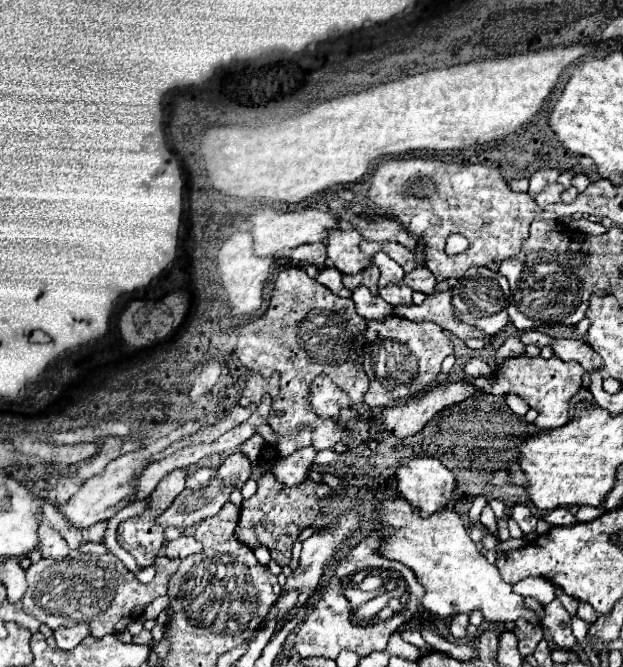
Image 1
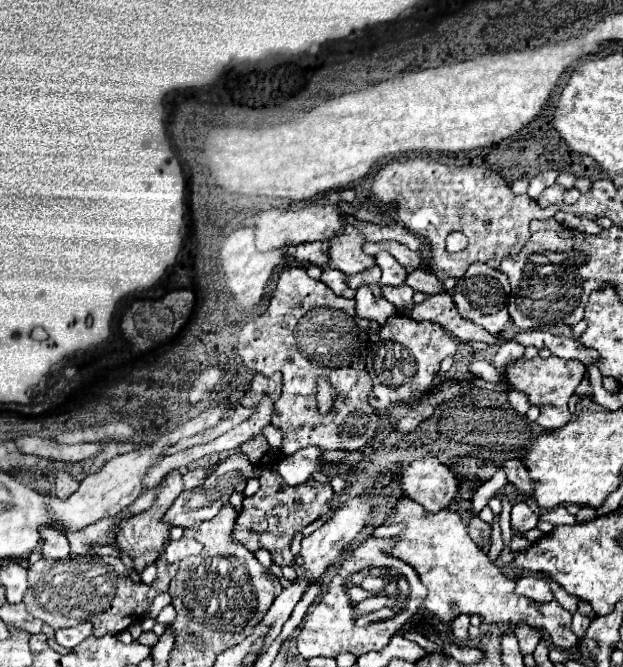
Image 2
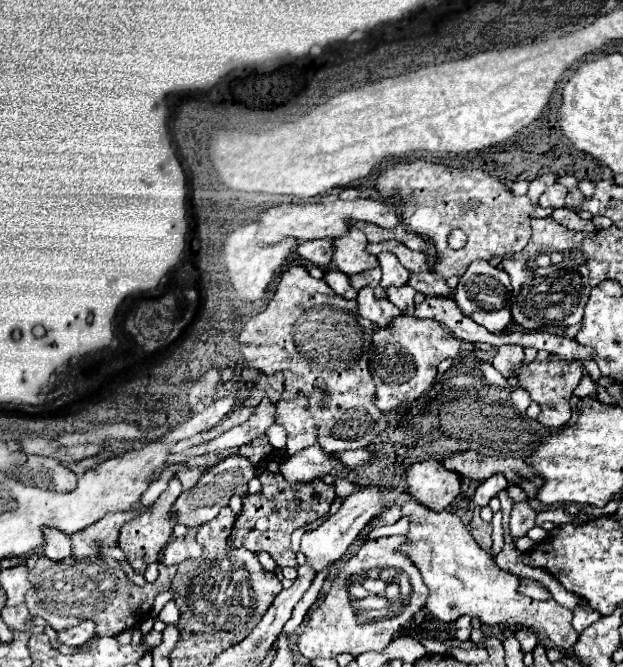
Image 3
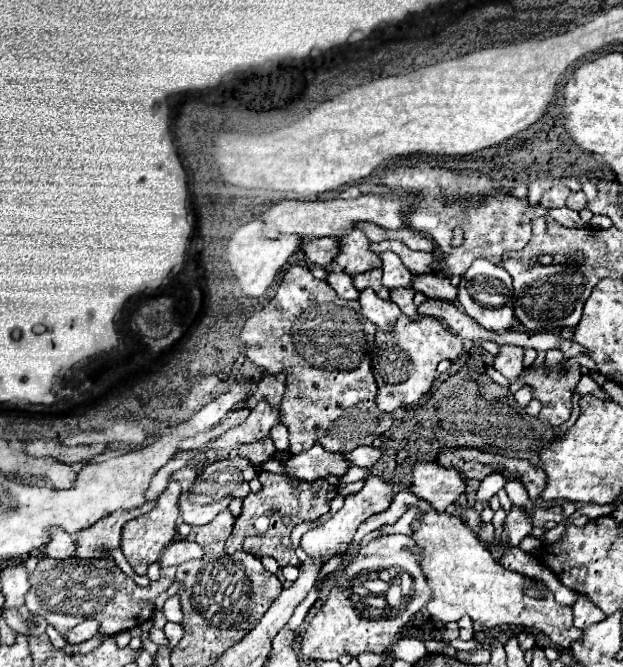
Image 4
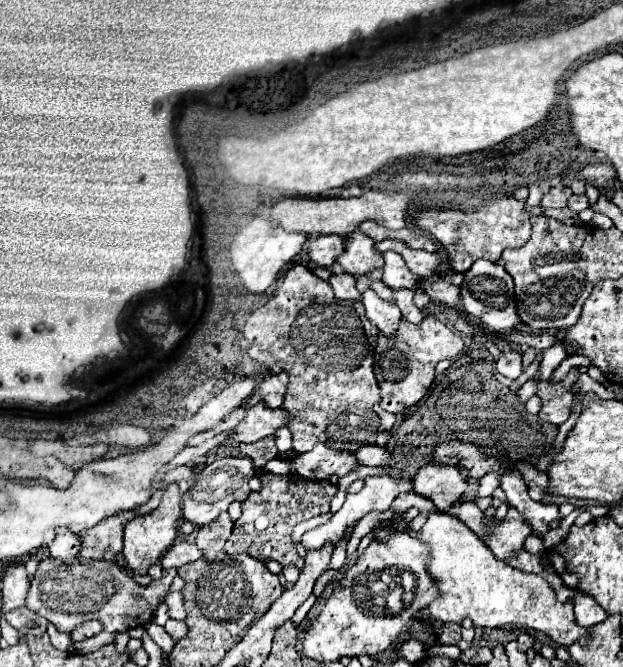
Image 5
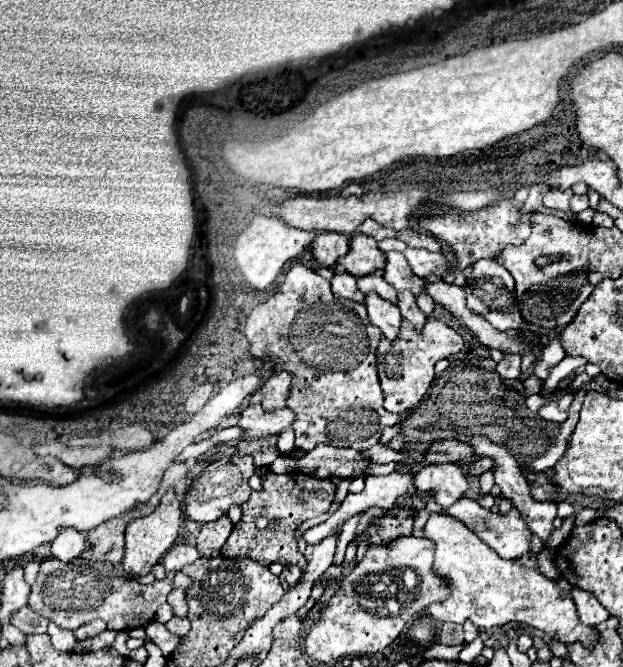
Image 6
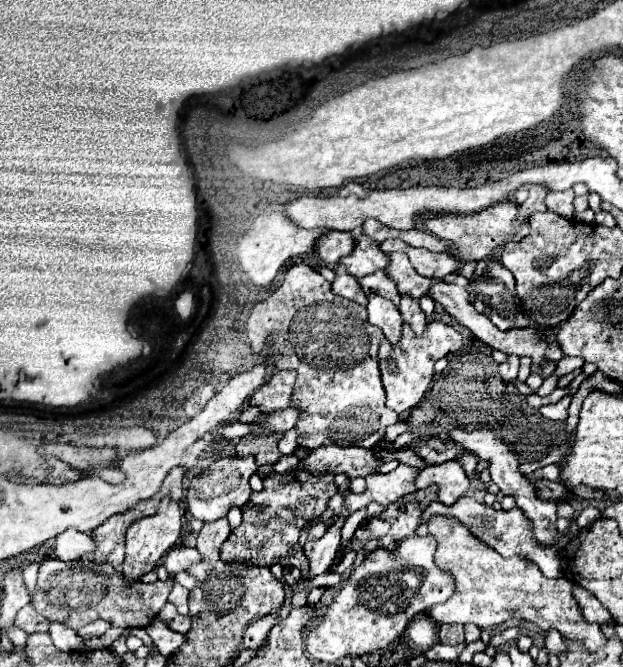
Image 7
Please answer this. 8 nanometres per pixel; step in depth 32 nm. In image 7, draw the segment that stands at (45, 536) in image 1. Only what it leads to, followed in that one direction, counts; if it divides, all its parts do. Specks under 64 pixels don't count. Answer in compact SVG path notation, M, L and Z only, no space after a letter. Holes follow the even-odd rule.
M66 530L60 536L56 536L54 552L60 560L74 562L80 560L82 554L94 552L96 550L96 540L92 538L90 532L78 532L78 530Z

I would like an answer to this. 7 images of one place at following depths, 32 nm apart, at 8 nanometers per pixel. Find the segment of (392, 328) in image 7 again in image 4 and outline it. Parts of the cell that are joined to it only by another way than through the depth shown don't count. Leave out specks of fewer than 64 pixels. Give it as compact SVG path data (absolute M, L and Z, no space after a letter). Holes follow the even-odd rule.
M366 288L364 292L360 292L360 304L364 318L374 322L382 332L392 332L396 328L396 322L402 312L394 302L382 300L376 296L376 292Z

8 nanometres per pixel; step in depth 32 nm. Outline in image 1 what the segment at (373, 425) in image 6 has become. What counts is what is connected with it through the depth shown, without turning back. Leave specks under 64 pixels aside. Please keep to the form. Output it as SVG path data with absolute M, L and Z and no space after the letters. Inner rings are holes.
M286 268L278 274L274 294L270 300L270 306L264 316L254 318L248 322L240 334L238 334L238 346L236 354L240 362L258 374L272 374L280 372L280 394L272 402L272 412L268 418L268 424L274 428L274 432L280 436L278 442L278 452L280 456L290 456L294 450L300 450L304 446L312 446L316 450L326 450L334 448L338 442L344 442L350 450L364 446L370 440L370 428L374 424L372 410L364 406L364 394L370 388L370 380L362 368L360 356L362 356L362 346L364 346L364 332L366 332L366 320L354 314L354 302L350 298L340 298L322 284L318 284L314 278L310 278L302 268ZM326 374L332 378L332 382L350 396L352 406L342 408L338 418L320 418L318 414L312 412L310 408L310 386L316 376Z

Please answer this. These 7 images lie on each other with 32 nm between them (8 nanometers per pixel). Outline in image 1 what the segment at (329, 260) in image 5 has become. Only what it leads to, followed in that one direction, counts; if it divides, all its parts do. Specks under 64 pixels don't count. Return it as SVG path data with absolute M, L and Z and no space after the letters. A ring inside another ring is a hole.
M324 242L302 244L302 246L292 250L290 258L296 262L306 262L306 264L314 264L314 266L322 268L326 262L326 244Z

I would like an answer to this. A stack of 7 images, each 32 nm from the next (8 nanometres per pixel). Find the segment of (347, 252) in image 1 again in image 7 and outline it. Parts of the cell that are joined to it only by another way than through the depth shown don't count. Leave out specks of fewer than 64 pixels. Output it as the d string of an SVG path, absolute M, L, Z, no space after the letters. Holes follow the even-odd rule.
M360 234L356 238L356 248L350 256L342 258L340 264L346 266L346 270L356 276L356 278L364 278L376 270L386 270L390 264L390 258L378 248L378 242L374 242L372 238Z

